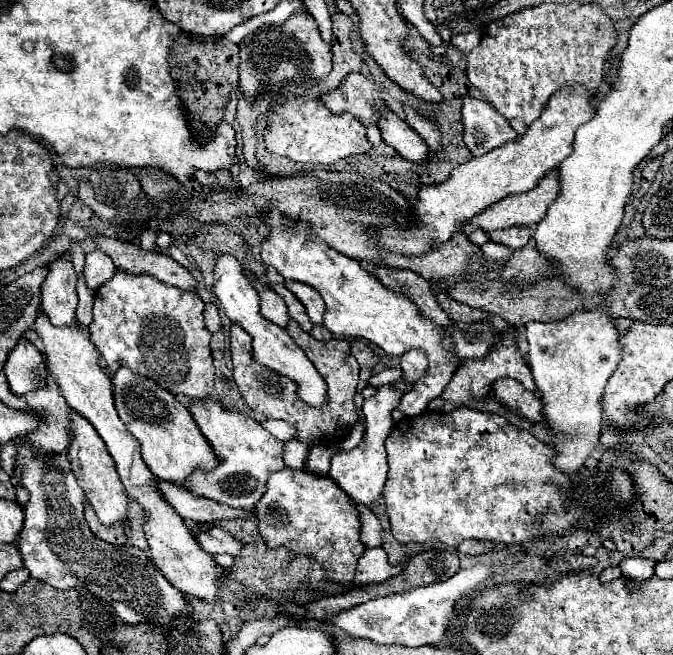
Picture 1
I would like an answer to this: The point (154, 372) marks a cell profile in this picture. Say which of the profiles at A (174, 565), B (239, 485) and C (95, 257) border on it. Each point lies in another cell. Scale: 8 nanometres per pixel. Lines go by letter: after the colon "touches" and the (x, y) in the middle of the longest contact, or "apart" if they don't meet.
A: touches (99, 351)
B: touches (202, 399)
C: touches (106, 281)

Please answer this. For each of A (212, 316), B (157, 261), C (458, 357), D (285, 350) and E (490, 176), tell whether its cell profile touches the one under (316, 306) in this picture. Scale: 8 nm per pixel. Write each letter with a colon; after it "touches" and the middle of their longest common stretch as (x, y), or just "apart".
A: apart
B: apart
C: touches (313, 289)
D: apart
E: apart

